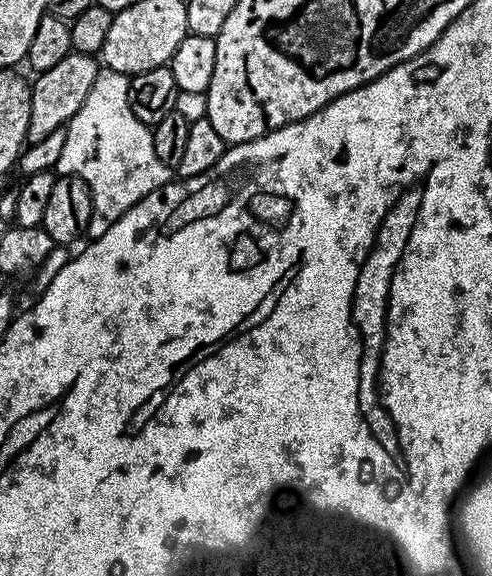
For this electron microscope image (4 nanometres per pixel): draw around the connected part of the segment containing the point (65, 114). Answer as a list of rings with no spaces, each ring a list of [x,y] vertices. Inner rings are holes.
[[[74,51],[52,69],[41,72],[35,78],[38,80],[33,80],[30,89],[27,144],[44,141],[44,137],[63,130],[64,125],[69,123],[72,117],[76,117],[80,105],[84,105],[84,97],[88,97],[92,89],[92,81],[96,81],[99,70],[100,63],[95,56]]]

